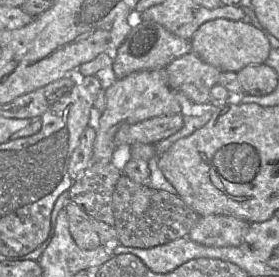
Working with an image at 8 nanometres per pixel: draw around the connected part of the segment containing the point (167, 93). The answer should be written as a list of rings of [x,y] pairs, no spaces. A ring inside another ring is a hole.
[[[166,69],[143,70],[117,79],[105,90],[106,108],[99,119],[99,129],[93,145],[92,162],[111,161],[116,146],[114,137],[118,128],[123,124],[141,122],[153,117],[167,115],[201,116],[214,113],[217,109],[211,103],[193,103],[182,93],[171,89],[167,82]]]

